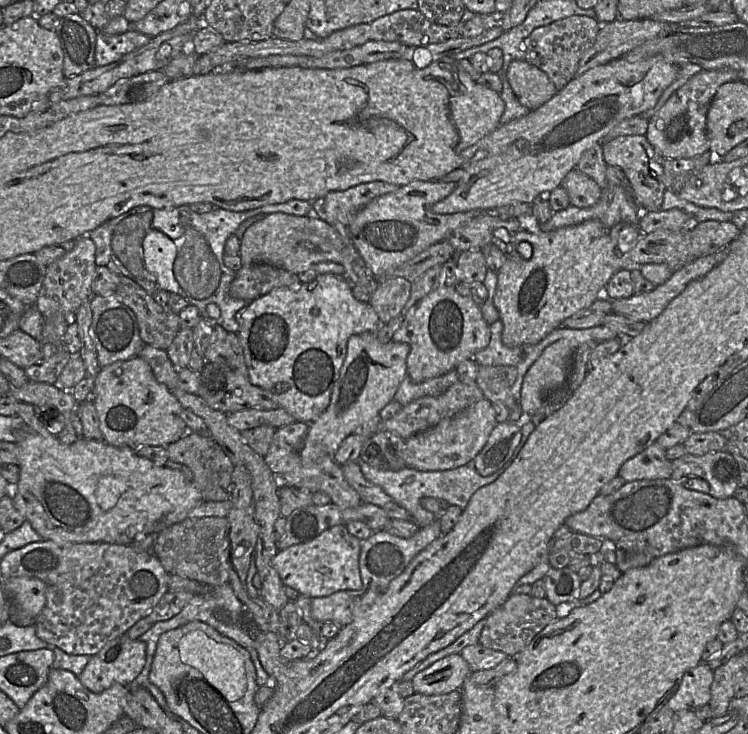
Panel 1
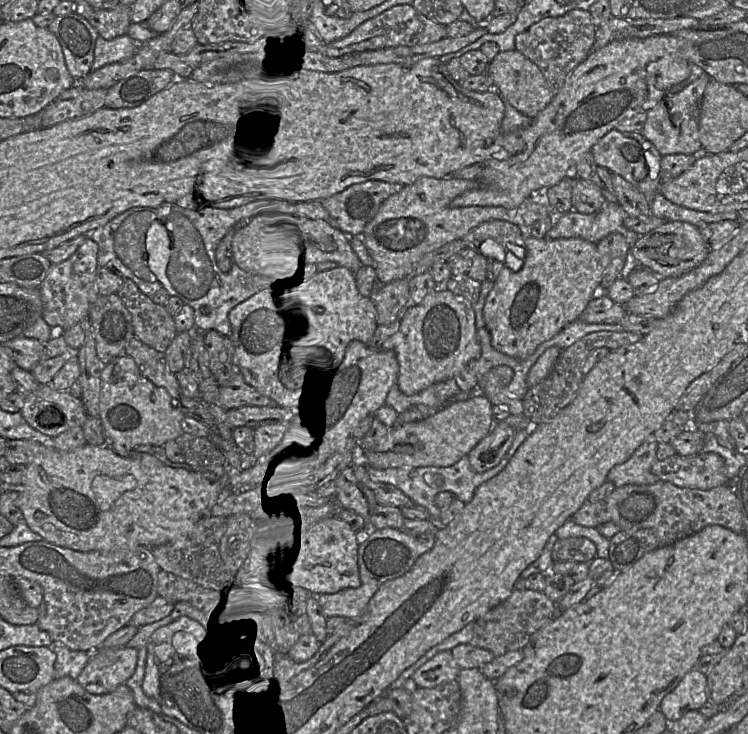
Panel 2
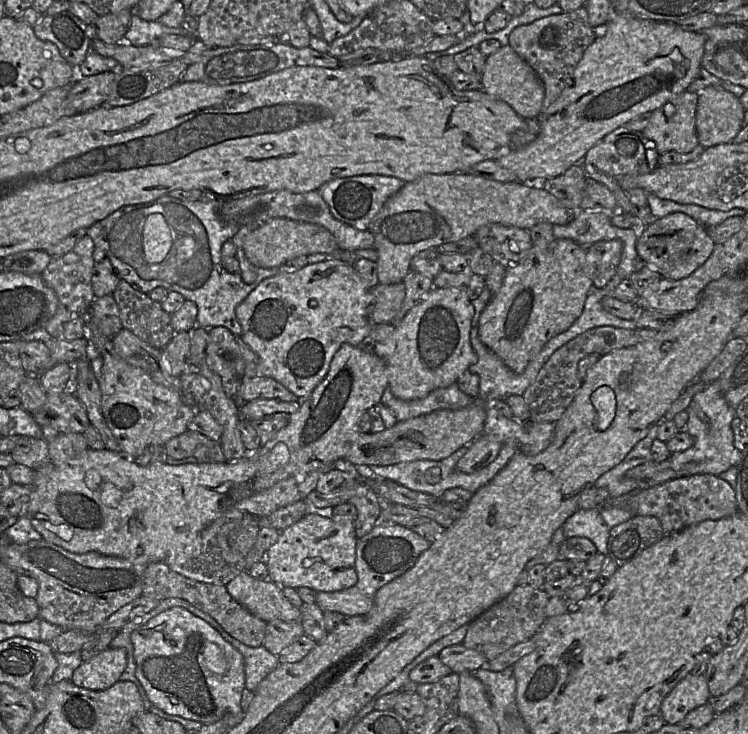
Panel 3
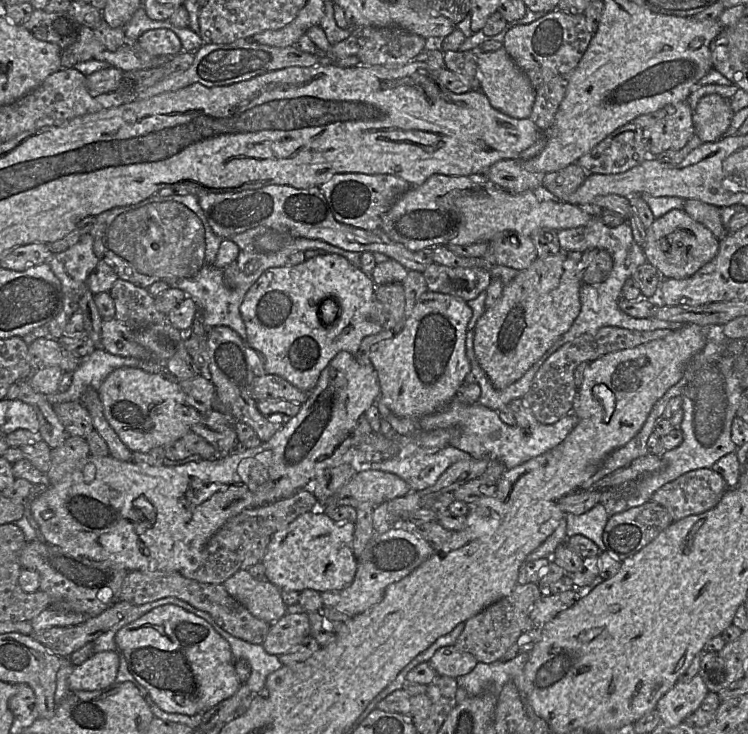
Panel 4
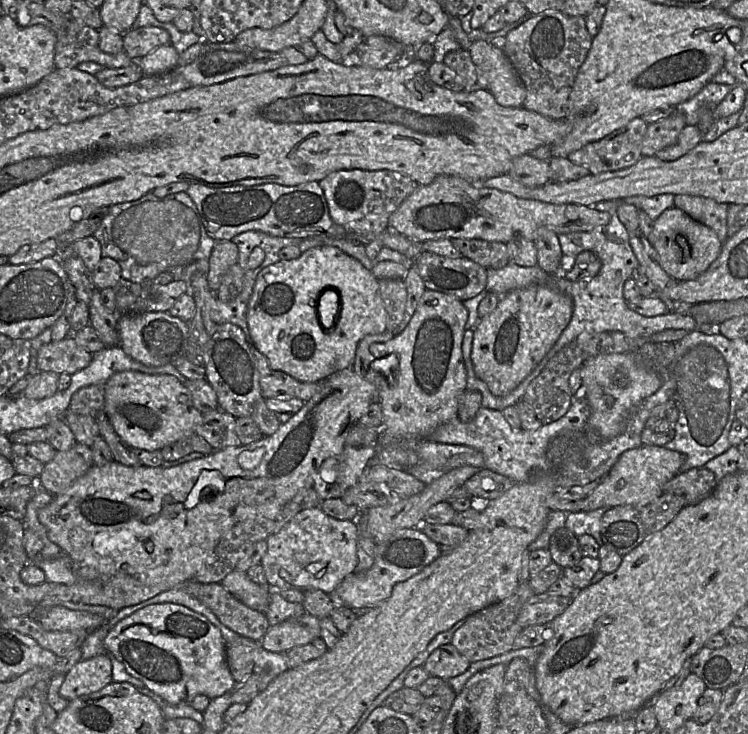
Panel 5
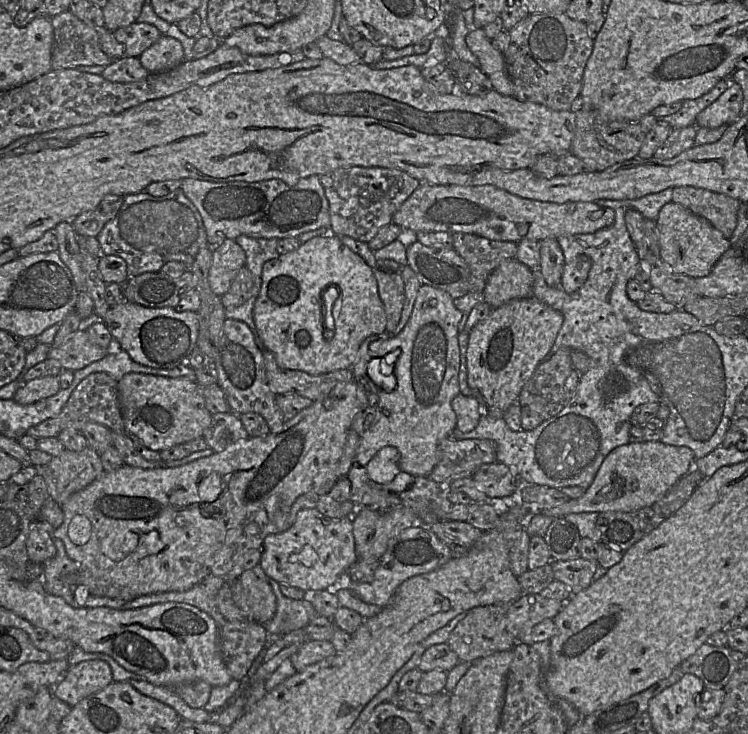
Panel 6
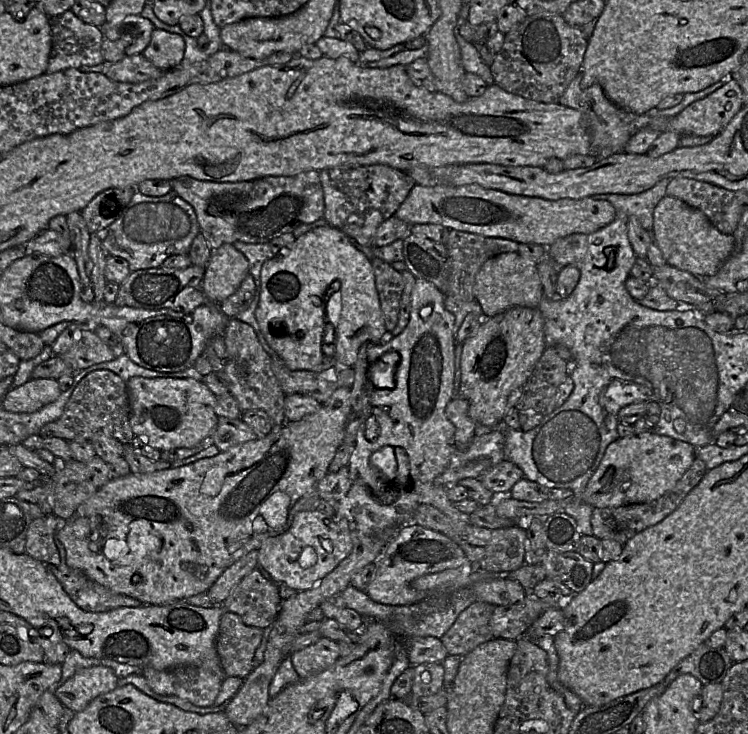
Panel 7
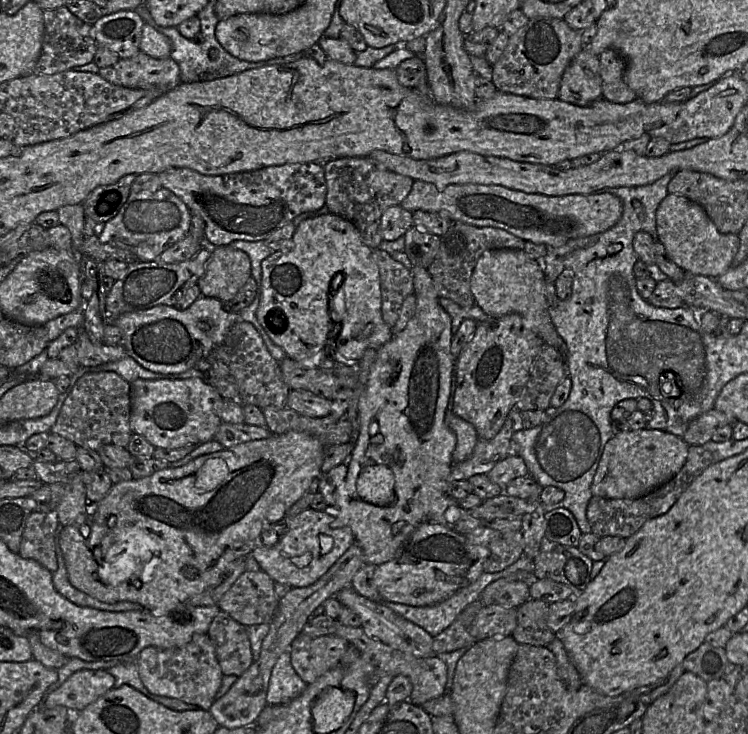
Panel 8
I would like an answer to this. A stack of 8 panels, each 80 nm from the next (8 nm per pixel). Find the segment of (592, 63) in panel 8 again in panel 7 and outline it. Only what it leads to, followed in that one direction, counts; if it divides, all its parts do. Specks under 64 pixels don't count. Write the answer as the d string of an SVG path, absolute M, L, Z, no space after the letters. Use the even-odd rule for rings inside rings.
M578 74L568 85L559 100L559 104L579 111L583 117L585 127L590 136L591 155L598 159L609 157L613 154L625 151L629 139L638 131L647 128L651 115L657 110L651 110L646 114L638 115L618 107L609 99L602 87L594 83L590 87L581 87L582 74Z

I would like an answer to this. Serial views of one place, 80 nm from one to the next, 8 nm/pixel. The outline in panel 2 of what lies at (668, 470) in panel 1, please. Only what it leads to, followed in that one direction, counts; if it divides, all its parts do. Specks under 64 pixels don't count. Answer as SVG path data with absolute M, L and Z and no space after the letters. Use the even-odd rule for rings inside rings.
M654 433L634 451L631 457L613 467L607 475L607 481L612 482L616 488L624 485L650 485L659 481L652 473L652 466L657 459L658 441Z

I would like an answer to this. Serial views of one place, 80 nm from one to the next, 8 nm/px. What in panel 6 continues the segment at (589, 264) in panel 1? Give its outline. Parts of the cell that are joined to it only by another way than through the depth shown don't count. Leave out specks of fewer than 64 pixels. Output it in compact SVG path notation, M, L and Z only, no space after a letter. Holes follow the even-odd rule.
M673 201L666 203L660 209L655 222L660 257L677 274L693 278L707 276L720 257L731 246L730 240L724 237L710 222ZM531 296L512 299L493 309L486 319L480 321L470 331L466 351L467 382L471 389L477 390L483 397L485 406L483 412L503 416L512 404L518 402L523 387L550 352L562 324L563 316L560 312Z

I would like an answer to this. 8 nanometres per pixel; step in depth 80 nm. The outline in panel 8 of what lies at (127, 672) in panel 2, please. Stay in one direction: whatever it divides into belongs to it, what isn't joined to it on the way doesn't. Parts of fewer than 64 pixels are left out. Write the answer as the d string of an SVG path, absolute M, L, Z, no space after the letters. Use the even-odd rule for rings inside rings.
M84 669L72 674L43 701L43 708L64 706L79 712L113 689L115 678L102 669Z

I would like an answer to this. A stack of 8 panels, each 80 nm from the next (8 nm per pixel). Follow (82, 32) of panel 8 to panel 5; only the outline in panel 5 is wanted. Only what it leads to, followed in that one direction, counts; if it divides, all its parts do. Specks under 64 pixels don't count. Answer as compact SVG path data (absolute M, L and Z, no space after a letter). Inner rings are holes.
M71 18L69 25L55 35L55 69L75 68L82 62L96 62L105 68L121 68L134 61L125 51L116 54L101 51L98 30L77 19Z

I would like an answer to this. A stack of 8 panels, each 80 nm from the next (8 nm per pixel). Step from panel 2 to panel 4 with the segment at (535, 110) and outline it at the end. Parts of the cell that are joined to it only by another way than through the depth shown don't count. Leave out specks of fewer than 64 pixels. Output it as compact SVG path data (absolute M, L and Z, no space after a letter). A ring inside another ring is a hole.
M504 47L493 52L470 50L476 55L480 72L480 91L486 95L491 106L512 118L530 118L535 102L535 91L528 77L517 67Z

